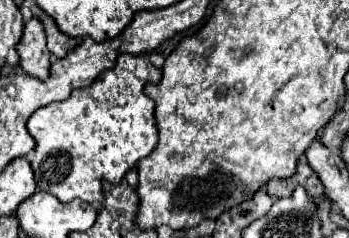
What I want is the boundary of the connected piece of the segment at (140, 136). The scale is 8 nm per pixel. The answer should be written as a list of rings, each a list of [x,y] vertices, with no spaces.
[[[119,54],[119,56],[117,56],[117,62],[115,62],[115,66],[113,66],[113,70],[105,70],[89,88],[81,88],[81,90],[71,92],[71,96],[69,96],[65,102],[53,102],[53,104],[47,104],[47,106],[35,110],[33,116],[31,116],[29,122],[27,122],[27,130],[29,130],[29,134],[31,134],[33,140],[35,140],[35,150],[33,150],[33,154],[31,154],[31,166],[33,166],[33,172],[35,172],[37,188],[39,188],[39,190],[45,190],[45,192],[49,192],[49,194],[53,194],[53,196],[57,196],[57,198],[63,200],[63,202],[69,202],[69,200],[73,200],[73,198],[81,198],[81,200],[85,200],[85,202],[89,202],[89,204],[101,204],[101,202],[103,202],[101,182],[107,180],[107,182],[111,182],[111,184],[119,184],[119,182],[123,180],[125,172],[131,170],[131,168],[135,168],[135,164],[137,164],[141,158],[145,158],[147,154],[151,154],[151,150],[157,146],[155,102],[143,92],[143,88],[145,88],[147,82],[157,84],[159,80],[161,80],[161,70],[155,68],[145,56]]]

